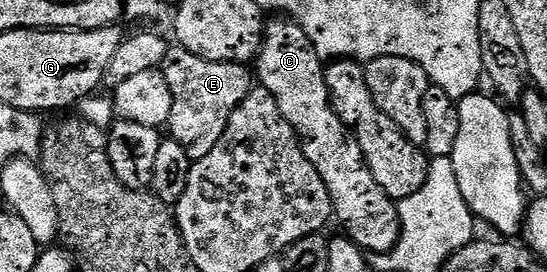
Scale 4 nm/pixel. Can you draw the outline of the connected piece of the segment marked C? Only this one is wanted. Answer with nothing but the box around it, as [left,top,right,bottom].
[253,19,399,254]

